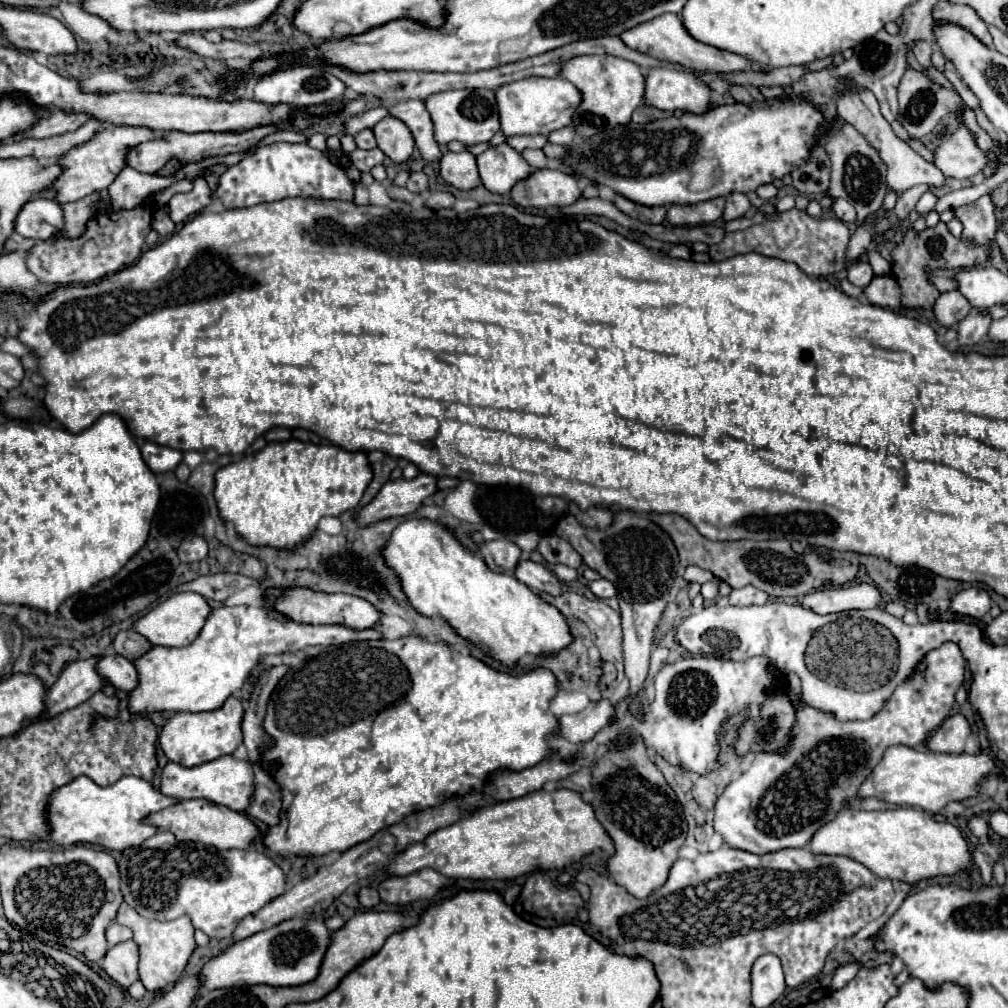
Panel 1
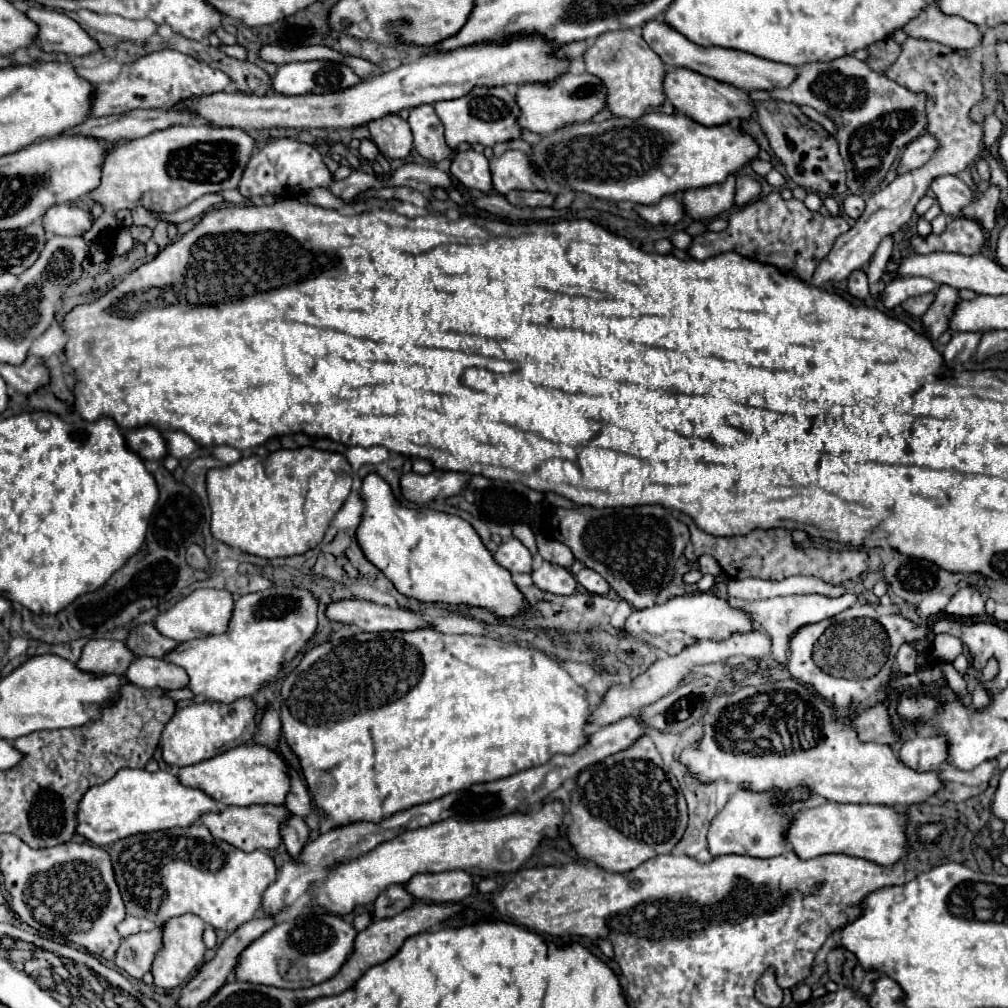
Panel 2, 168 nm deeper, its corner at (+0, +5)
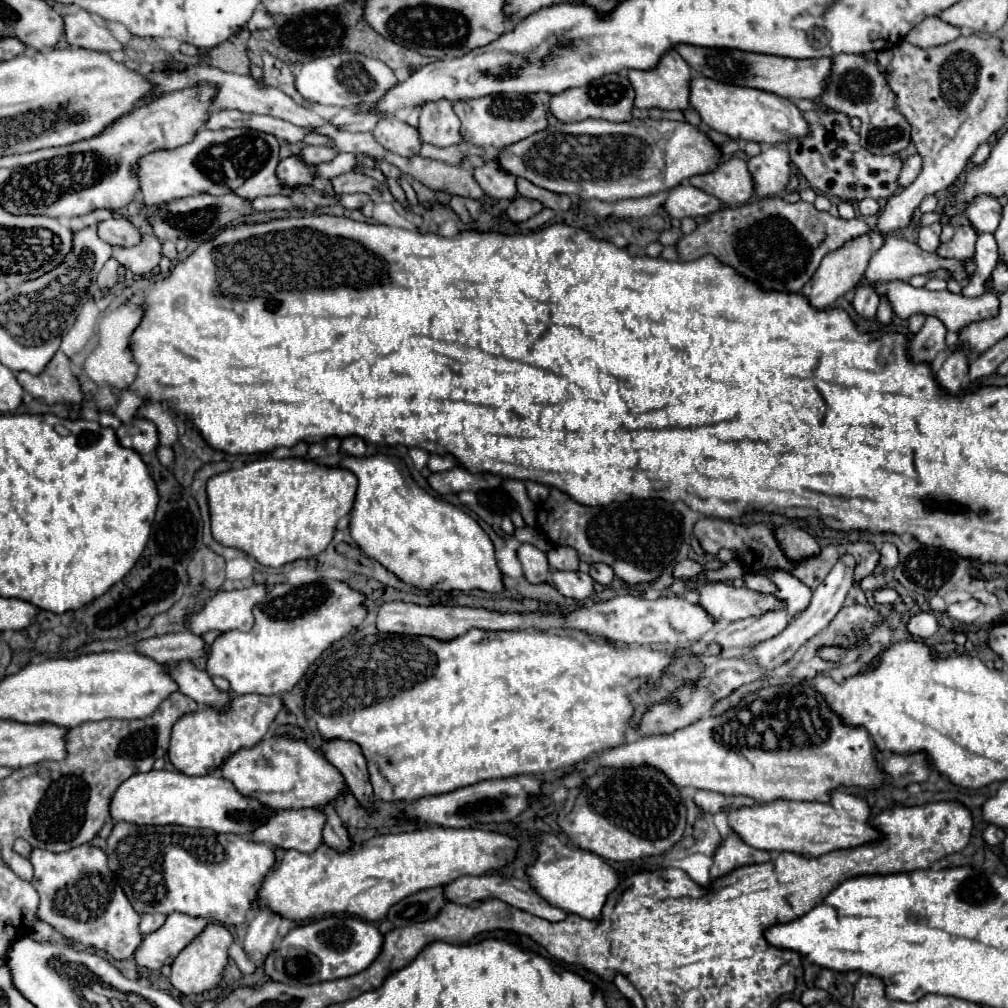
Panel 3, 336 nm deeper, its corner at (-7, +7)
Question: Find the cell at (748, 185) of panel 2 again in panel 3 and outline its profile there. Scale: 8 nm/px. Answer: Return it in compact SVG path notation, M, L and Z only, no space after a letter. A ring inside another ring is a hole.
M782 145L764 147L756 157L748 159L748 169L756 181L756 195L776 195L786 189L792 175L788 149Z

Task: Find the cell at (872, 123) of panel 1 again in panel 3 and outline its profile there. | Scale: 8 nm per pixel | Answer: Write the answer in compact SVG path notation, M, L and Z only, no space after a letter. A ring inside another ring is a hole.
M978 197L966 209L966 219L980 233L994 233L998 229L1000 217L1002 217L1002 205L994 197Z

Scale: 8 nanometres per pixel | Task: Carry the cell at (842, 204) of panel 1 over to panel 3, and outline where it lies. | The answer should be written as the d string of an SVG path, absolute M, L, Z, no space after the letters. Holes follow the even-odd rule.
M864 199L858 203L860 205L860 213L866 215L878 215L880 213L880 203L876 199Z

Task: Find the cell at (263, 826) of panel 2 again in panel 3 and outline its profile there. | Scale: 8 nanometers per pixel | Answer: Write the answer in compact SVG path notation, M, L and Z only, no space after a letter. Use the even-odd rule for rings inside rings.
M298 809L280 811L268 825L256 829L254 841L296 849L302 853L314 853L322 843L322 829L326 825L326 815L318 809Z

